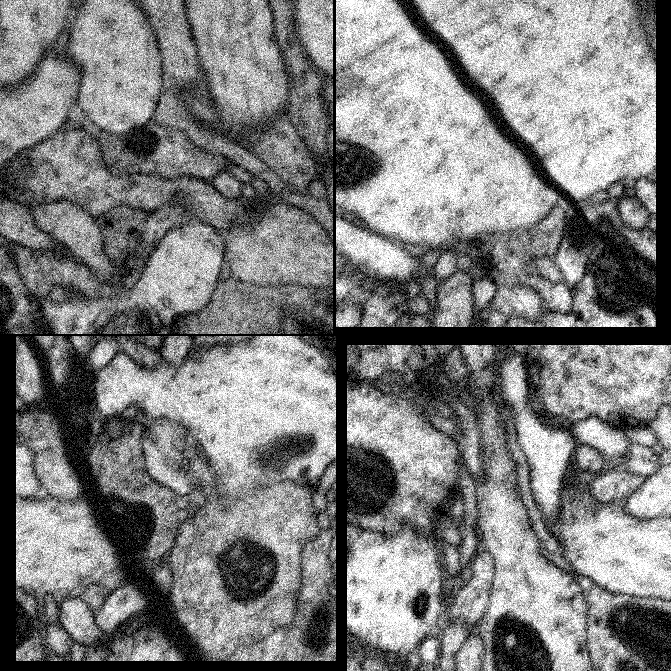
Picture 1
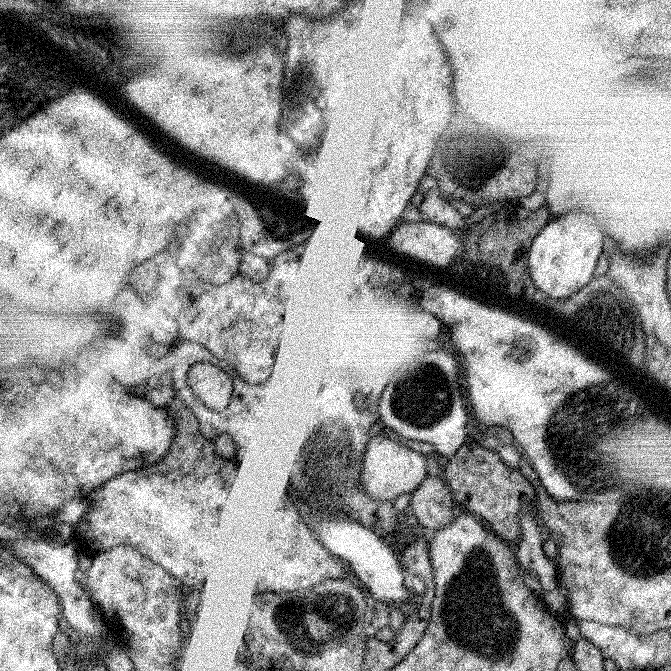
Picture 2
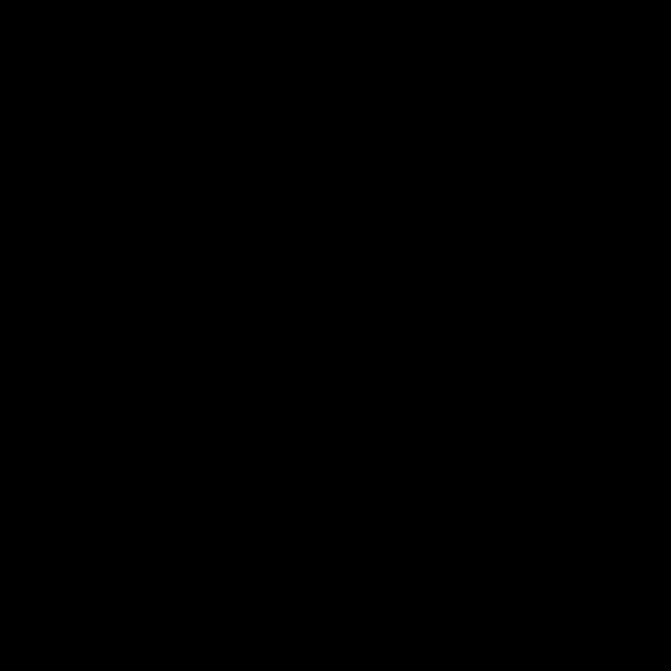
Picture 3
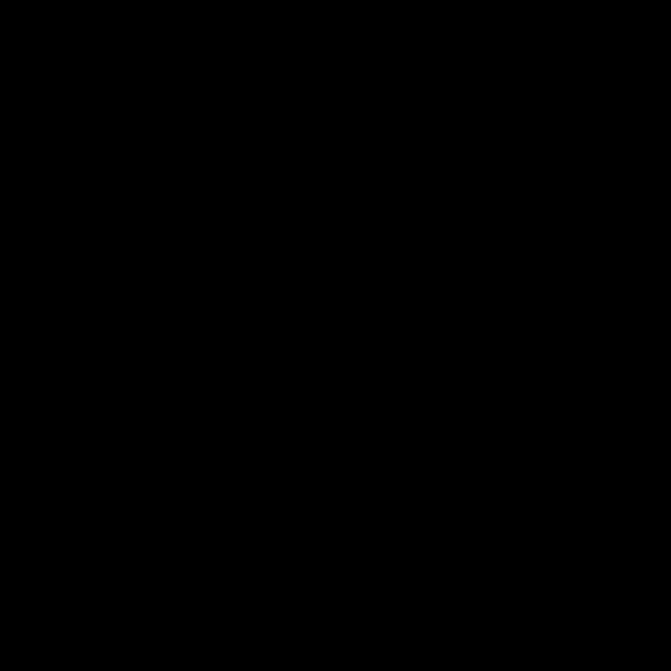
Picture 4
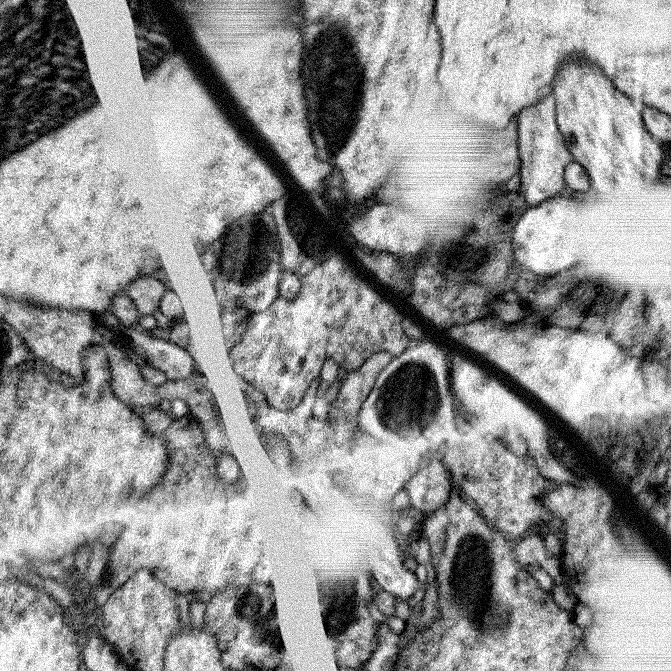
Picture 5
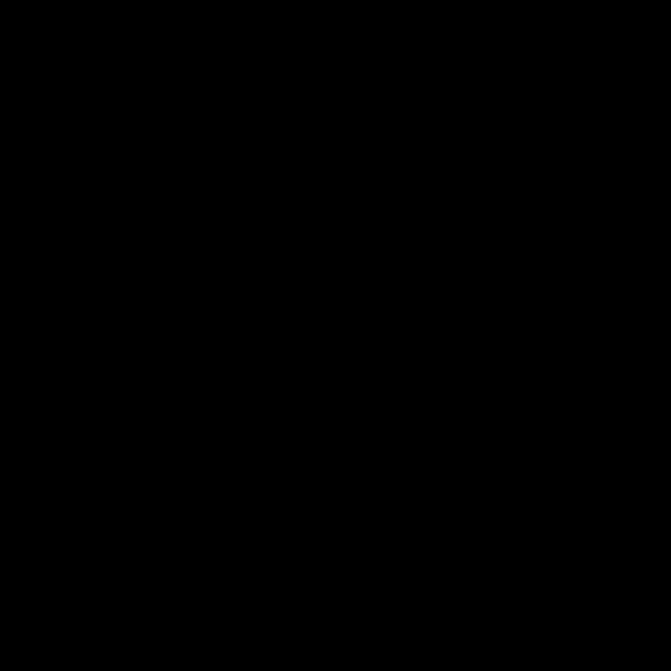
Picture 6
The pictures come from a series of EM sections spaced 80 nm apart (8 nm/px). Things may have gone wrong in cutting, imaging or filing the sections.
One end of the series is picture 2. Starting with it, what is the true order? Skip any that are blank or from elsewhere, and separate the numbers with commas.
2, 5, 1

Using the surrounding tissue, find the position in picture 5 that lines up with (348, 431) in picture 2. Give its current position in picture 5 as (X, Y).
(337, 439)

